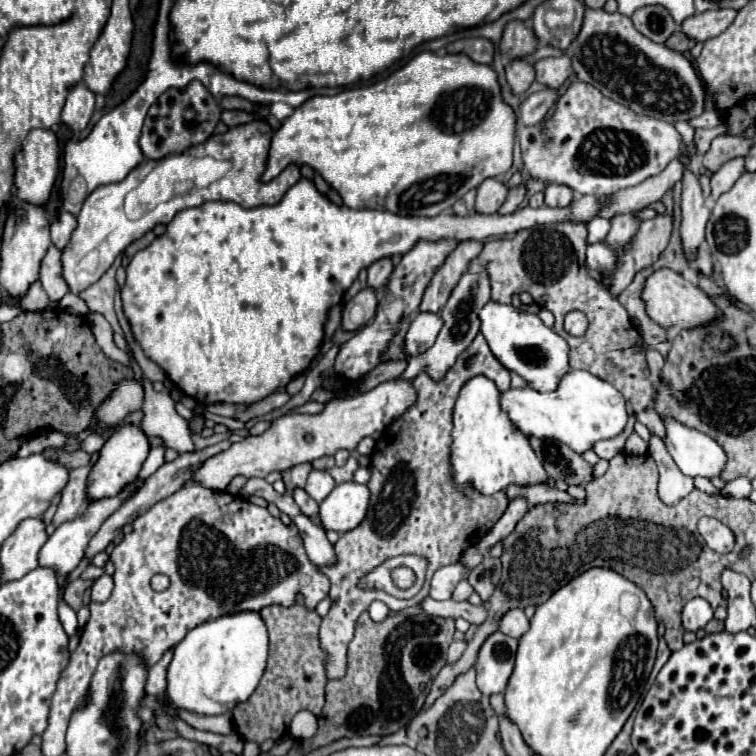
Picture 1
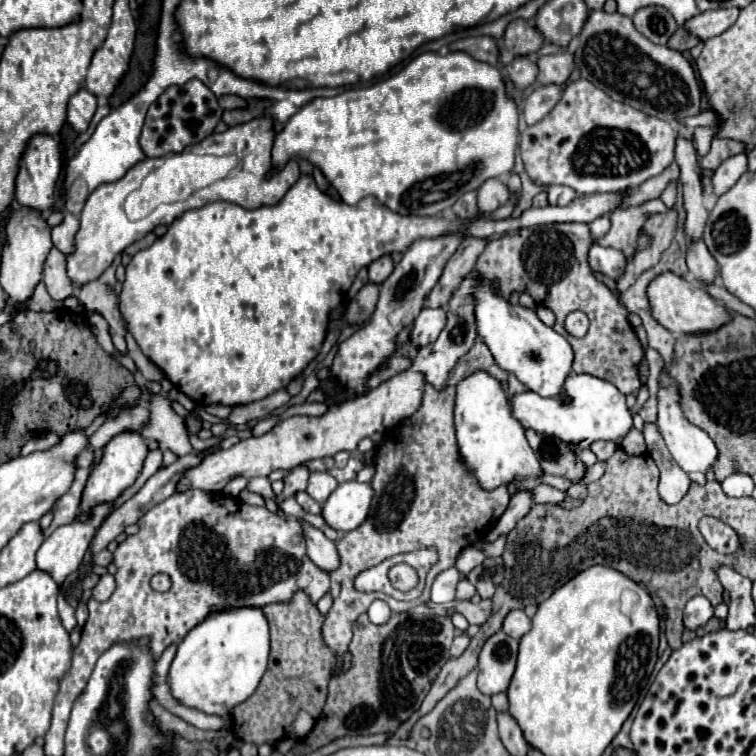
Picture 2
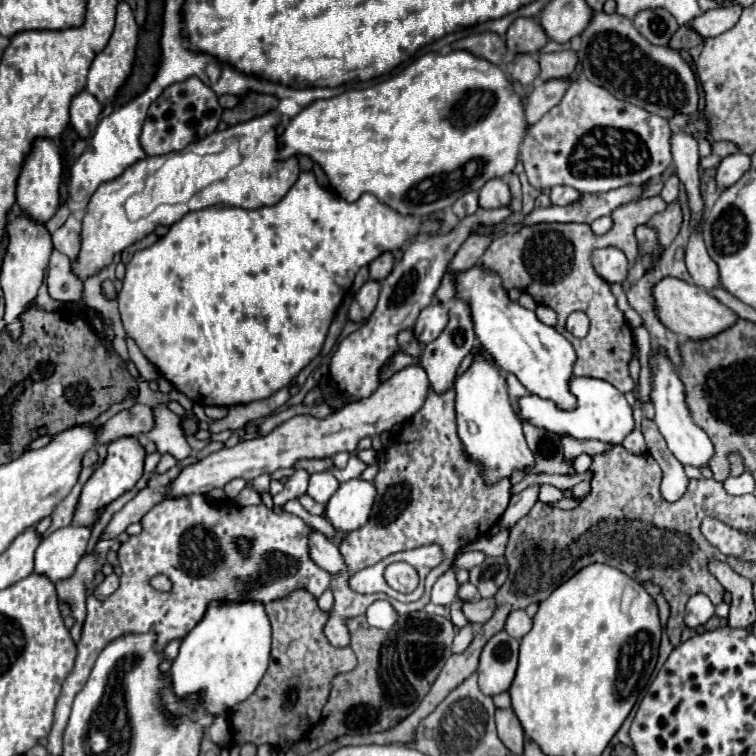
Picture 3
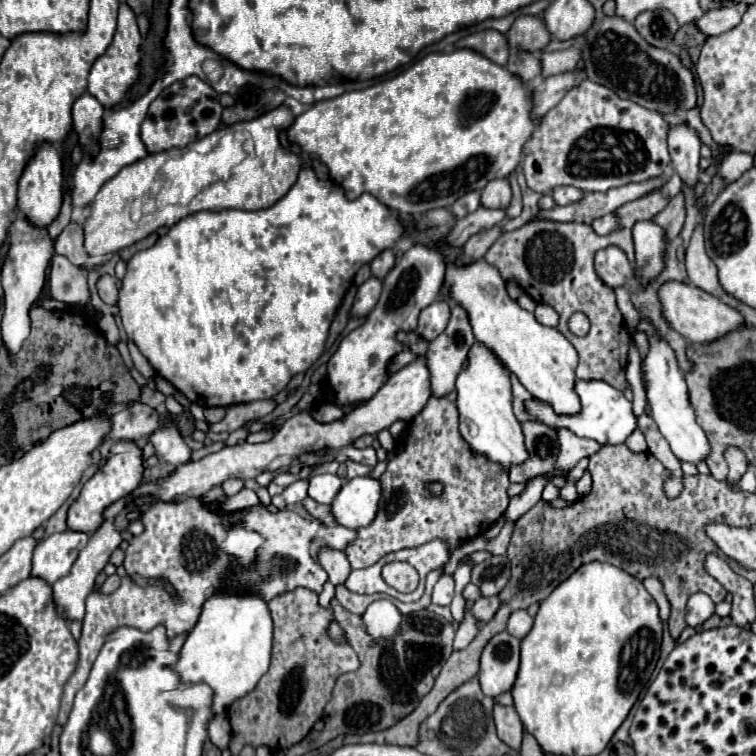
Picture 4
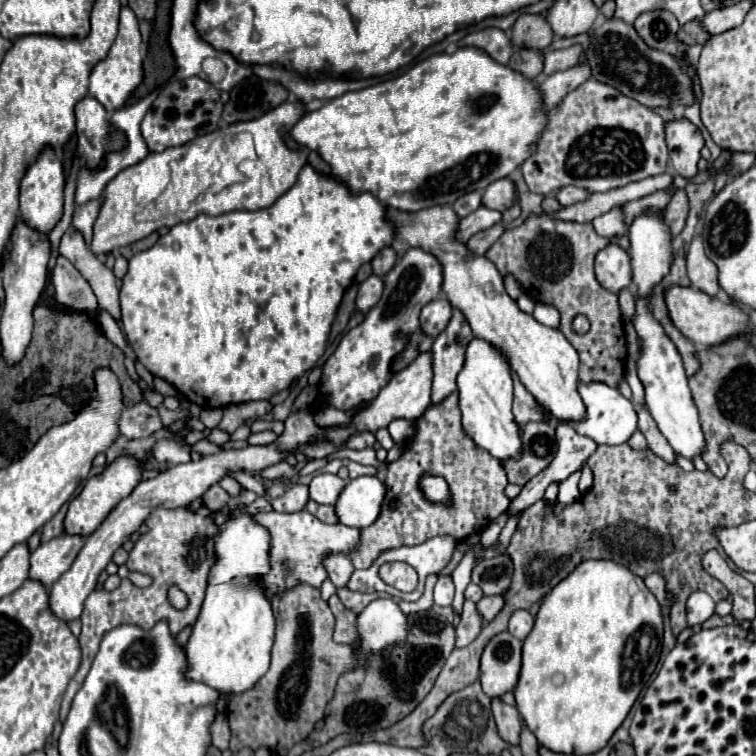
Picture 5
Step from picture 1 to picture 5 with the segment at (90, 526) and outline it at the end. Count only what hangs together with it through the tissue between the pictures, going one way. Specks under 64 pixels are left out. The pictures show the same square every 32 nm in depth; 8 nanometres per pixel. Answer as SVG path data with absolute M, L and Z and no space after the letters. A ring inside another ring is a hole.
M62 534L62 536L50 538L48 542L42 542L32 552L28 578L38 580L46 588L50 588L60 576L68 572L84 542L86 538L78 534Z

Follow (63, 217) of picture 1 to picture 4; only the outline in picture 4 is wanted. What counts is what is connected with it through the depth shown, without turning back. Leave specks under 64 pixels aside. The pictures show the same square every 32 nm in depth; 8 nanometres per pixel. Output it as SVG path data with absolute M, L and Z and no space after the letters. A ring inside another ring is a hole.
M70 220L70 224L58 234L54 240L54 250L64 254L74 266L84 262L84 236L82 226L76 220Z

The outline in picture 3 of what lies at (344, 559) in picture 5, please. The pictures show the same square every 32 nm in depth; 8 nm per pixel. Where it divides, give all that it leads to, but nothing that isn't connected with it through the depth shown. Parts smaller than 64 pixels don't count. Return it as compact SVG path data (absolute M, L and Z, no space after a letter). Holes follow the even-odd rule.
M318 530L310 532L308 548L310 548L310 558L320 568L324 568L328 574L338 576L344 570L344 560L338 552L338 546L332 540L328 540L326 536L322 536Z

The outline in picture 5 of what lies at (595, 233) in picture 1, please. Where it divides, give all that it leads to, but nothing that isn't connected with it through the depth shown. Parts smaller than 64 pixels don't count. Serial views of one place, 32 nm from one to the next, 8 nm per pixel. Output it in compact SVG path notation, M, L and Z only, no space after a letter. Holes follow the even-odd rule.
M614 208L612 212L604 214L604 216L598 216L594 222L592 222L594 230L600 234L600 236L616 236L616 234L624 234L626 232L626 224L624 224L624 214L620 208Z

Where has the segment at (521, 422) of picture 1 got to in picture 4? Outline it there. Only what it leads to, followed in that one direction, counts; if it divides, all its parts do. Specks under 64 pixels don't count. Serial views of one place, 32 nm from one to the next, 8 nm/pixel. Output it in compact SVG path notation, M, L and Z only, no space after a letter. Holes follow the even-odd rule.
M576 380L574 390L580 396L580 404L582 404L580 412L576 412L576 414L556 414L552 404L542 402L538 398L524 400L524 410L526 410L526 414L534 416L536 422L540 422L552 430L566 428L580 438L592 438L600 444L622 444L634 432L636 418L632 414L632 404L624 398L624 394L620 390L612 388L610 384L606 384L602 380Z

